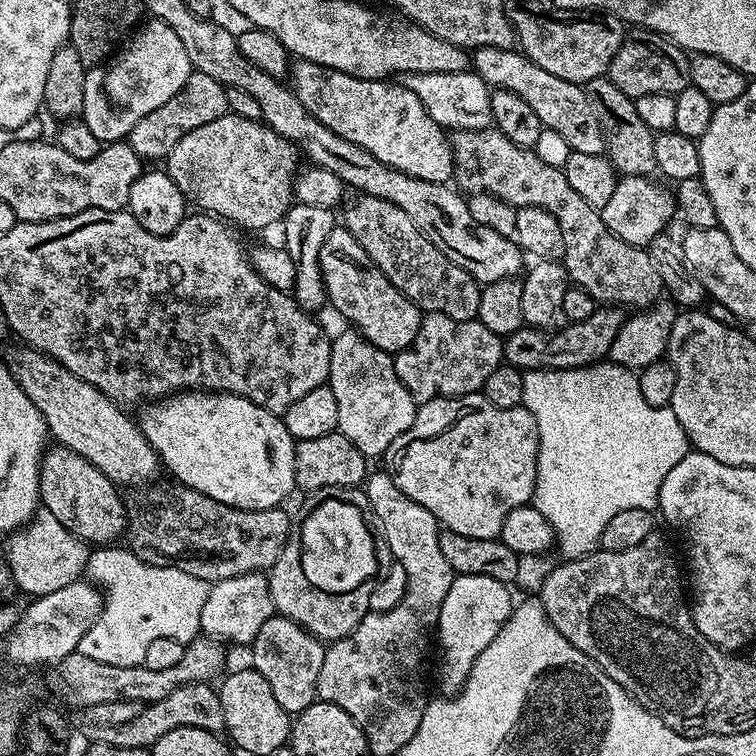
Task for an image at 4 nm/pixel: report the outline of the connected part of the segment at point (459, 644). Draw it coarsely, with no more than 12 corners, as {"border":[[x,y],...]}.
{"border":[[453,575],[434,633],[459,692],[510,618],[509,585]]}

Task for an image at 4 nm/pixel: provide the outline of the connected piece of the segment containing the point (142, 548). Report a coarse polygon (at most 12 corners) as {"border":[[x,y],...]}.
{"border":[[185,484],[126,496],[142,562],[209,582],[267,573],[293,521]]}

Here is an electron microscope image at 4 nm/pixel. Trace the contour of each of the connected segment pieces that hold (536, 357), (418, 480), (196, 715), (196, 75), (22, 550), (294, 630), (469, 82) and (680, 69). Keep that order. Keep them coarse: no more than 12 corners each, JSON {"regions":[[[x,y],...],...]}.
{"regions":[[[597,307],[552,335],[527,326],[503,337],[503,363],[586,368],[609,355],[625,322]],[[479,391],[417,407],[382,463],[441,529],[494,540],[538,426]],[[196,681],[141,707],[95,743],[151,749],[182,726],[221,733],[219,691]],[[193,71],[126,142],[163,161],[190,130],[229,115],[229,89]],[[40,510],[7,537],[29,597],[81,579],[89,545]],[[274,614],[250,664],[278,706],[317,703],[325,641]],[[475,70],[406,72],[402,83],[445,130],[492,124]],[[662,34],[625,35],[607,79],[632,100],[690,84],[689,53]]]}

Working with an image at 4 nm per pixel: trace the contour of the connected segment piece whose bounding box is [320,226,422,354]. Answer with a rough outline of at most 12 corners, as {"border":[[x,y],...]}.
{"border":[[348,228],[330,230],[320,269],[333,304],[389,354],[411,346],[420,305]]}

